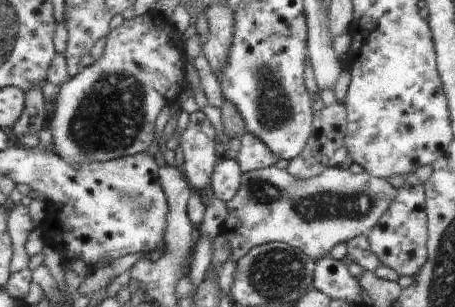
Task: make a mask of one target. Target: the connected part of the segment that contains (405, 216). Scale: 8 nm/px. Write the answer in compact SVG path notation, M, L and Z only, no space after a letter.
M416 171L406 174L404 178L405 184L398 189L398 197L392 202L390 211L368 238L373 252L381 259L383 265L394 269L400 276L416 278L429 261L429 198L425 182L422 182Z

